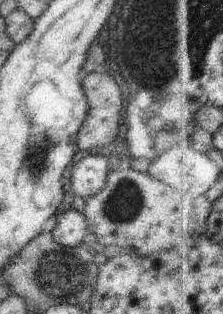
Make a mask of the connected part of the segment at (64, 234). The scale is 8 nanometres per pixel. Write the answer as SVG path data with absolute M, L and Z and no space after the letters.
M62 210L57 214L57 222L50 232L52 238L65 247L82 244L86 236L87 220L78 210Z

